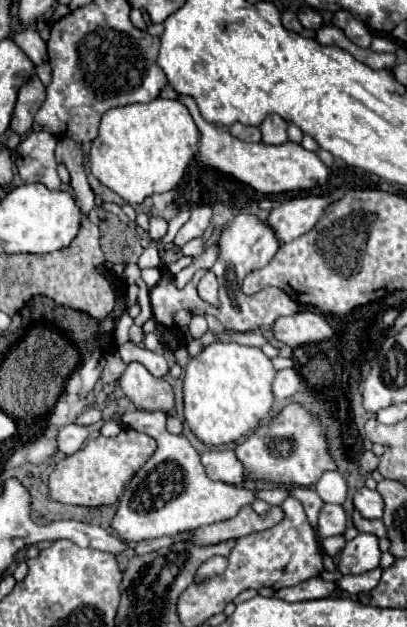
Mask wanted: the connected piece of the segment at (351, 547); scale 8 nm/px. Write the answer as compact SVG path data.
M363 532L345 544L345 548L339 554L337 568L341 574L363 574L377 568L379 558L379 538L375 534Z

